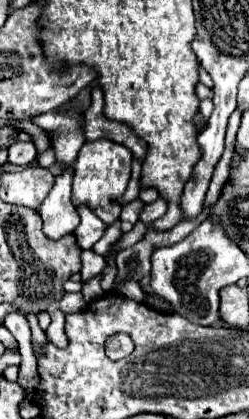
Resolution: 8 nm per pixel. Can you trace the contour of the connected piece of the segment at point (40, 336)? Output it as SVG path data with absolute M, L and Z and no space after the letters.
M27 316L27 320L29 320L31 330L33 330L33 340L31 340L31 344L33 344L35 348L43 350L43 346L47 344L47 336L45 336L45 332L39 328L39 324L37 324L37 316Z

